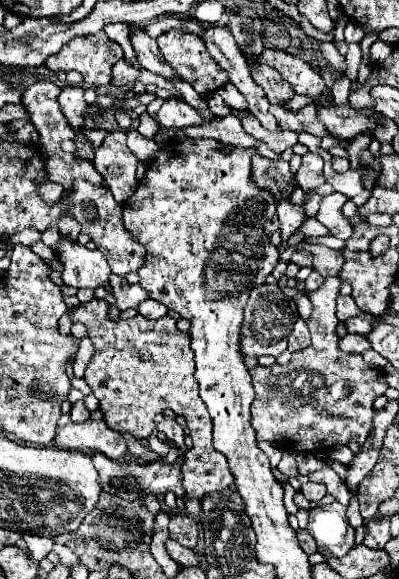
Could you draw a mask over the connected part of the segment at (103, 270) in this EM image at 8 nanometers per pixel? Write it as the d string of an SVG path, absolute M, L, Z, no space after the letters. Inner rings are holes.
M63 237L53 251L63 267L61 279L65 285L77 289L79 287L97 289L109 283L111 269L101 251L97 249L91 251L87 247L81 247L67 237Z

